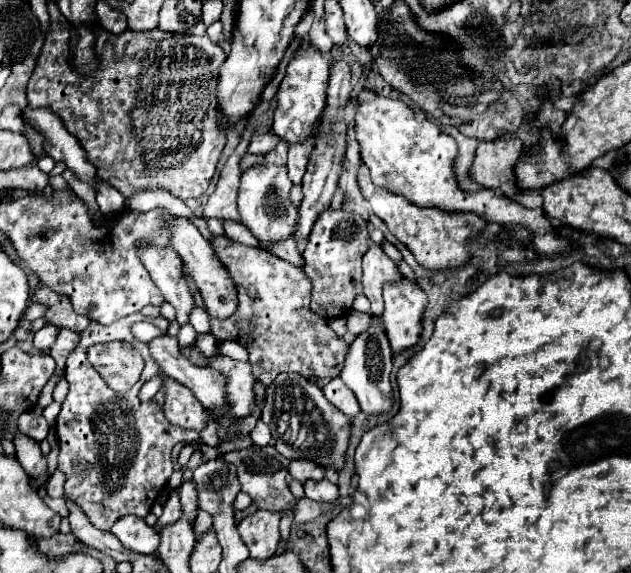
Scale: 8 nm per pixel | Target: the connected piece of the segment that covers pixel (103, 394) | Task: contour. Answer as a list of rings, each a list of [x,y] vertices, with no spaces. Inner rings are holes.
[[[142,314],[126,316],[110,326],[92,322],[90,328],[86,328],[80,334],[80,344],[68,356],[64,370],[70,390],[66,400],[62,402],[62,410],[56,422],[56,434],[60,442],[58,468],[66,476],[66,498],[76,502],[82,508],[82,512],[86,512],[90,522],[100,530],[110,530],[110,524],[114,524],[114,520],[118,520],[118,516],[124,514],[144,518],[174,472],[172,448],[176,444],[192,444],[200,438],[198,432],[170,424],[162,416],[162,408],[154,400],[138,400],[140,386],[160,372],[158,364],[154,364],[154,358],[148,352],[148,344],[138,342],[130,334],[130,324],[138,320],[148,320],[154,326],[170,326],[170,322],[164,316],[146,318]],[[110,340],[132,342],[146,362],[140,380],[124,394],[116,394],[114,390],[110,390],[86,358],[86,350],[90,346]]]

